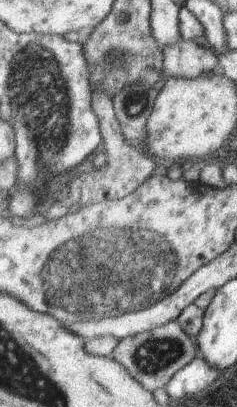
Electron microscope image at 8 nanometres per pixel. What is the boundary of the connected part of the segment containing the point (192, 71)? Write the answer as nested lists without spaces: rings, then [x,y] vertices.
[[[192,40],[180,41],[177,45],[163,47],[164,82],[170,77],[194,80],[203,73],[219,70],[219,57],[213,51]]]

